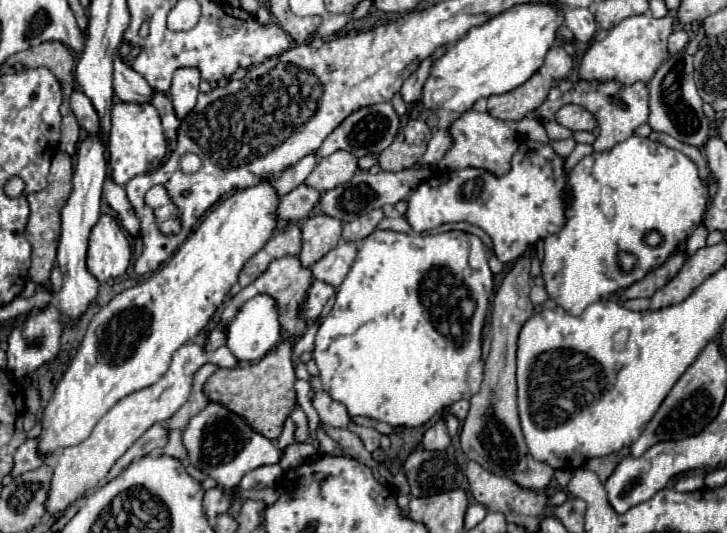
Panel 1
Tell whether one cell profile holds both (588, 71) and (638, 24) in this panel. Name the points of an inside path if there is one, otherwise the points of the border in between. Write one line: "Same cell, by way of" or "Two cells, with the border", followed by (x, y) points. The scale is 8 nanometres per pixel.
Same cell, by way of (595, 63), (620, 54), (624, 32)

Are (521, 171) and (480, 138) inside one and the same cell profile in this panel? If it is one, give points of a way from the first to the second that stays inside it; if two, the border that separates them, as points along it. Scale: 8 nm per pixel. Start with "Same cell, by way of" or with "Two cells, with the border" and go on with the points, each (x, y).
Two cells, with the border (439, 172), (455, 172), (468, 168), (477, 168), (484, 169), (497, 177), (502, 177), (511, 170), (512, 158), (519, 148), (521, 137)

